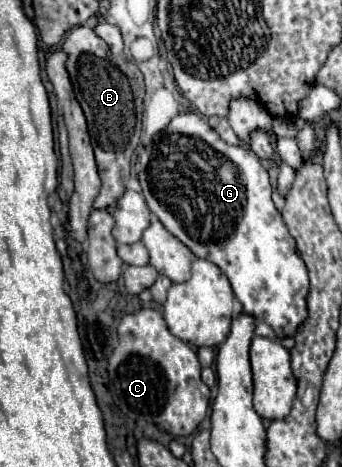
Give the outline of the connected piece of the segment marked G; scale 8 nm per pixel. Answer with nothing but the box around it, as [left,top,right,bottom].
[137,113,309,339]

